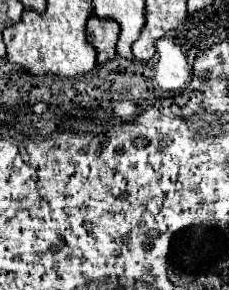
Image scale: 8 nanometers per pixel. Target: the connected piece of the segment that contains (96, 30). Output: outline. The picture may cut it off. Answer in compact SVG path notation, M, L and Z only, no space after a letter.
M90 16L88 26L86 26L86 34L88 34L88 42L96 48L100 64L106 64L108 60L114 60L118 32L120 30L118 30L116 22L110 22L110 20L102 22L100 18Z

